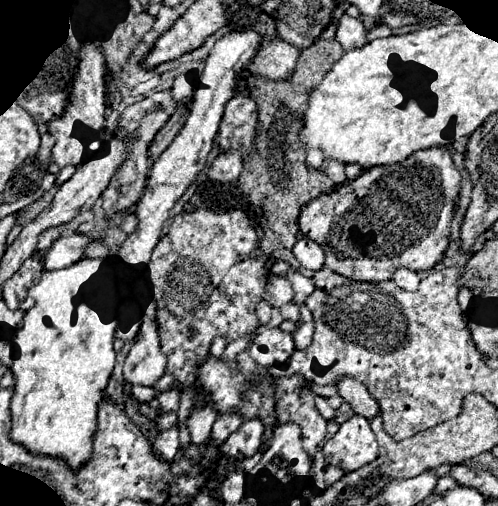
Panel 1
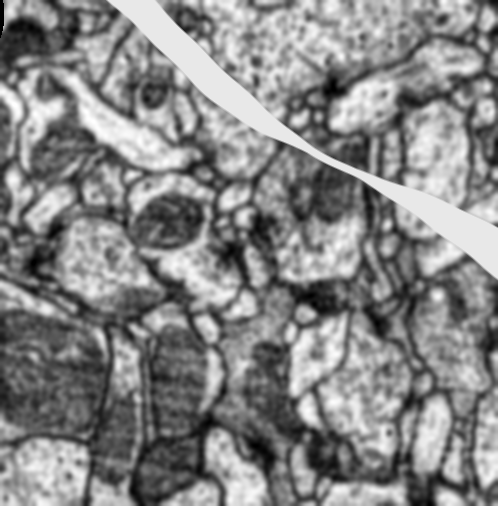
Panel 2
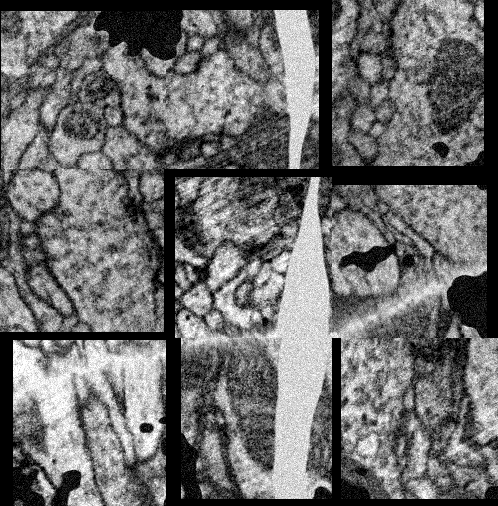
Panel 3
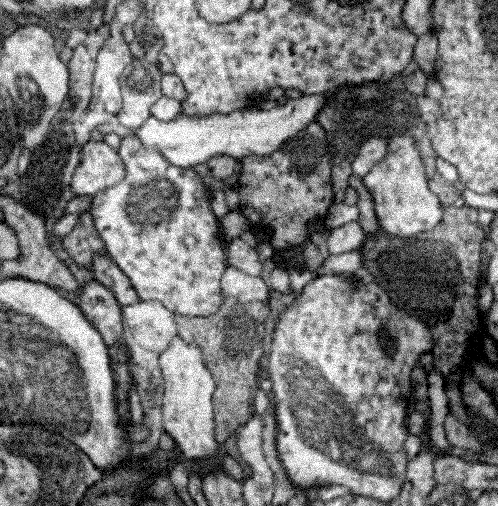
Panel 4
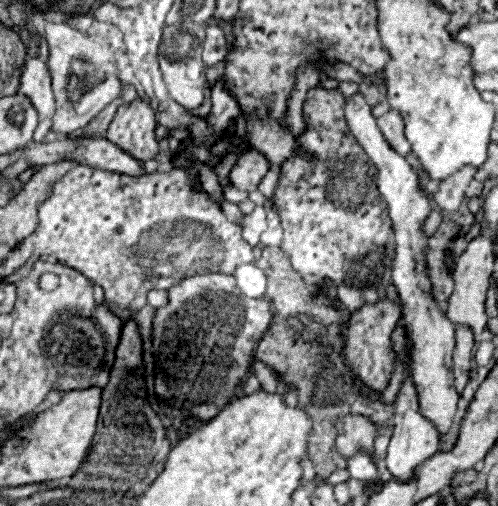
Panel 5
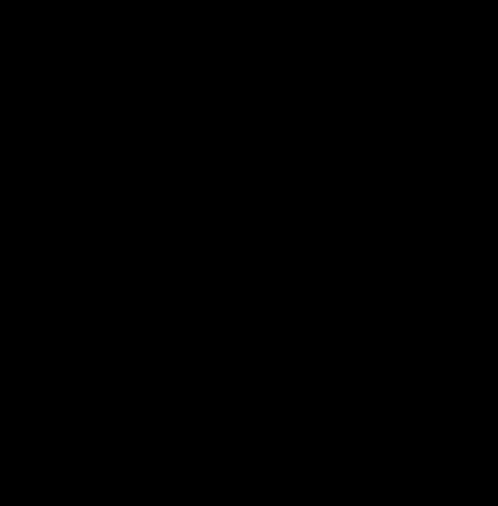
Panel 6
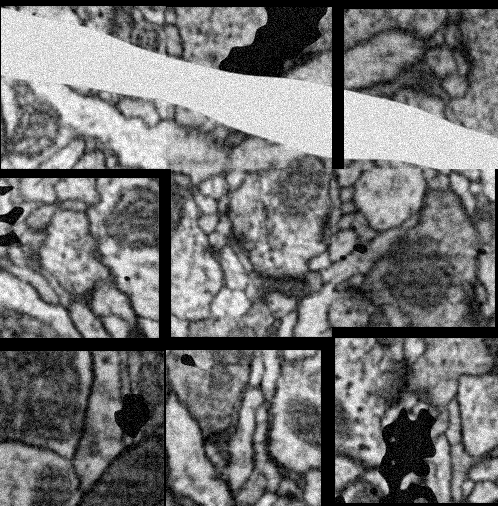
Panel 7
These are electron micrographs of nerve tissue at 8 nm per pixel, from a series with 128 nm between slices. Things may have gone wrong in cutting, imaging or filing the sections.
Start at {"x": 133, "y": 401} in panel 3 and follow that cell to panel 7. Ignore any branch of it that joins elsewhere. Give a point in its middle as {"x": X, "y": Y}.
{"x": 191, "y": 474}

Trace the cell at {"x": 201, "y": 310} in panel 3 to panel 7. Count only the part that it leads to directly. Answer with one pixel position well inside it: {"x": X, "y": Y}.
{"x": 236, "y": 277}

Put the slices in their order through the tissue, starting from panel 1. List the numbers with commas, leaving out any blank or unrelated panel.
1, 5, 2, 7, 4, 3

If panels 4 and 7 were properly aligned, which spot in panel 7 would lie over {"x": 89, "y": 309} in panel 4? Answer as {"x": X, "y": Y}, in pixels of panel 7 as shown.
{"x": 76, "y": 312}

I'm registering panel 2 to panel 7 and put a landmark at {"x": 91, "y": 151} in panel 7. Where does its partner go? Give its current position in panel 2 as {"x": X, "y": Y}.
{"x": 109, "y": 161}

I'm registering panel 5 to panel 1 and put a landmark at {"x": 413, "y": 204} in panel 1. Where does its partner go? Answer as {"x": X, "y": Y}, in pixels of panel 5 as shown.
{"x": 188, "y": 369}

